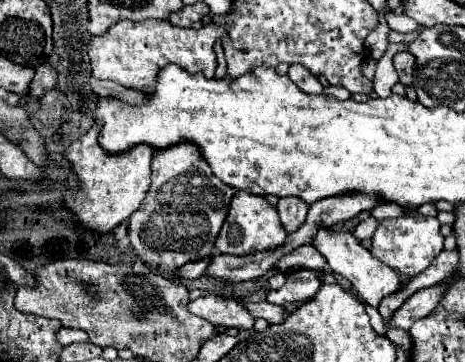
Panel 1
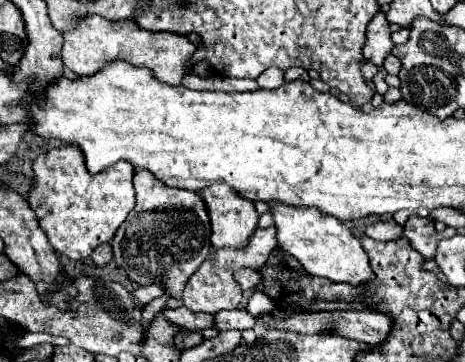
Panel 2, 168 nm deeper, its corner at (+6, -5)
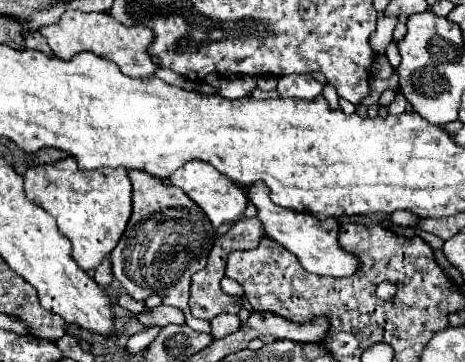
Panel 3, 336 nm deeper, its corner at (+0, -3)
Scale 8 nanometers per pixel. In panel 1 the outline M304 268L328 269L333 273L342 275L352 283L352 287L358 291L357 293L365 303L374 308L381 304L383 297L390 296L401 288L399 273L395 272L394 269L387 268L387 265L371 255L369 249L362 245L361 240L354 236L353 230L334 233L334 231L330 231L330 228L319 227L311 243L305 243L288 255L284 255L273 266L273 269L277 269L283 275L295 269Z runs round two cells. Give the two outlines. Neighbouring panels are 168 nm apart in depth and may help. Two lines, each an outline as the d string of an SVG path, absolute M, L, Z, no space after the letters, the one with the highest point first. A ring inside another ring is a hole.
M319 227L311 245L326 259L328 270L348 279L365 303L370 304L371 307L377 308L383 297L390 296L401 288L399 273L387 268L387 265L371 255L369 249L362 245L361 240L354 236L353 230L334 233L330 228Z
M305 243L288 253L288 255L284 255L273 266L273 269L277 269L283 275L295 269L304 268L313 270L328 269L326 259L321 256L320 252L317 252L317 249L311 243Z

